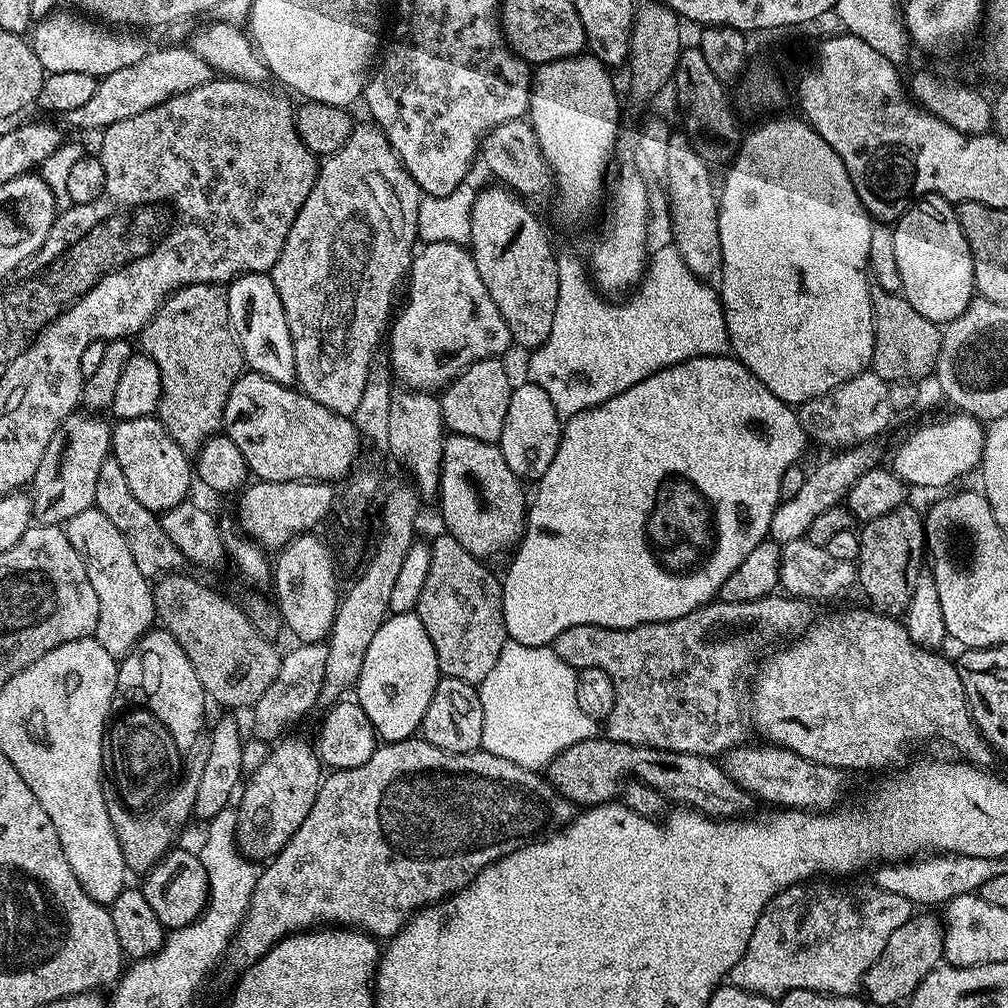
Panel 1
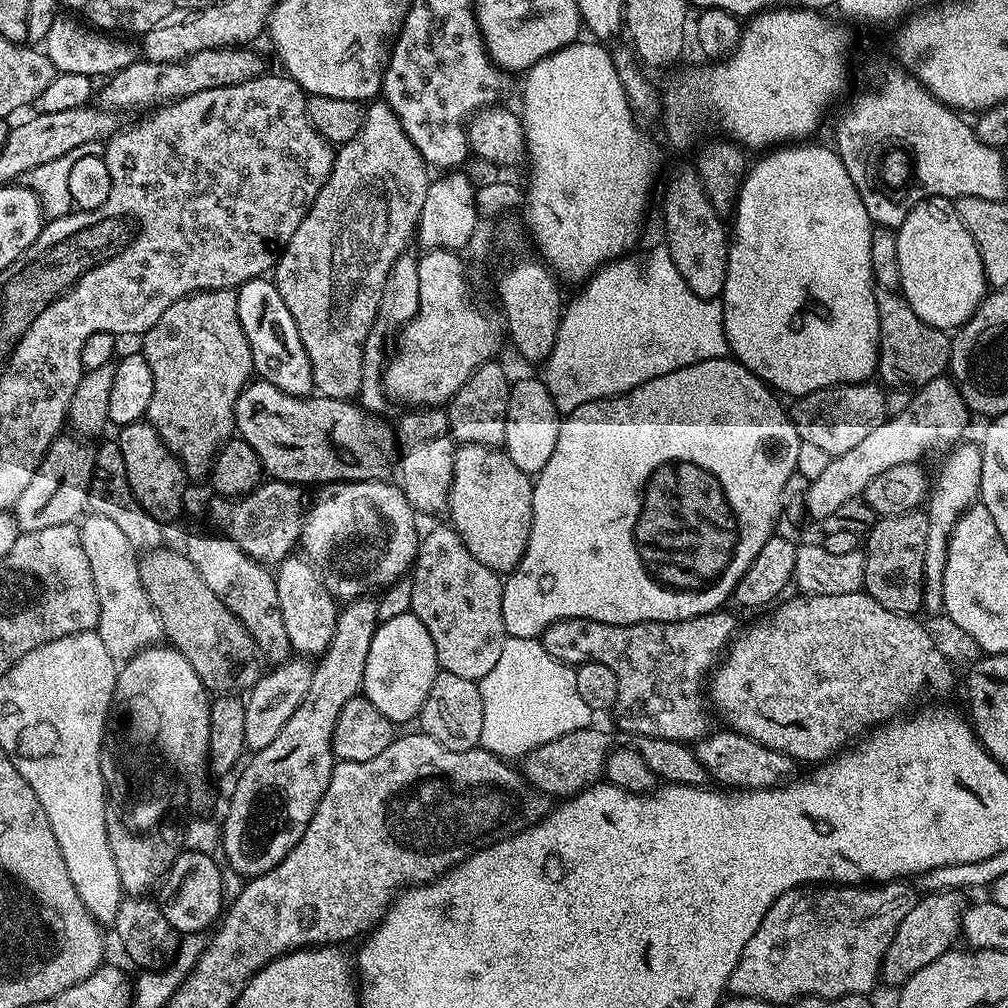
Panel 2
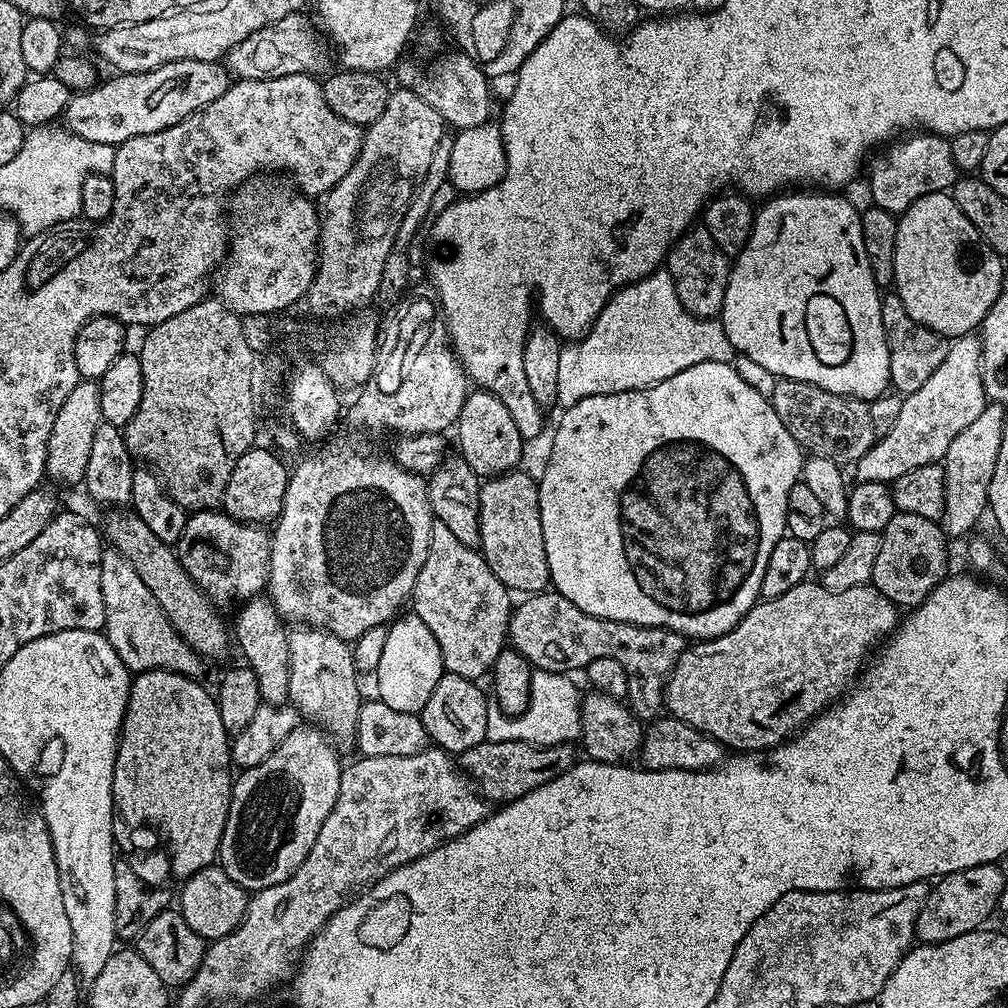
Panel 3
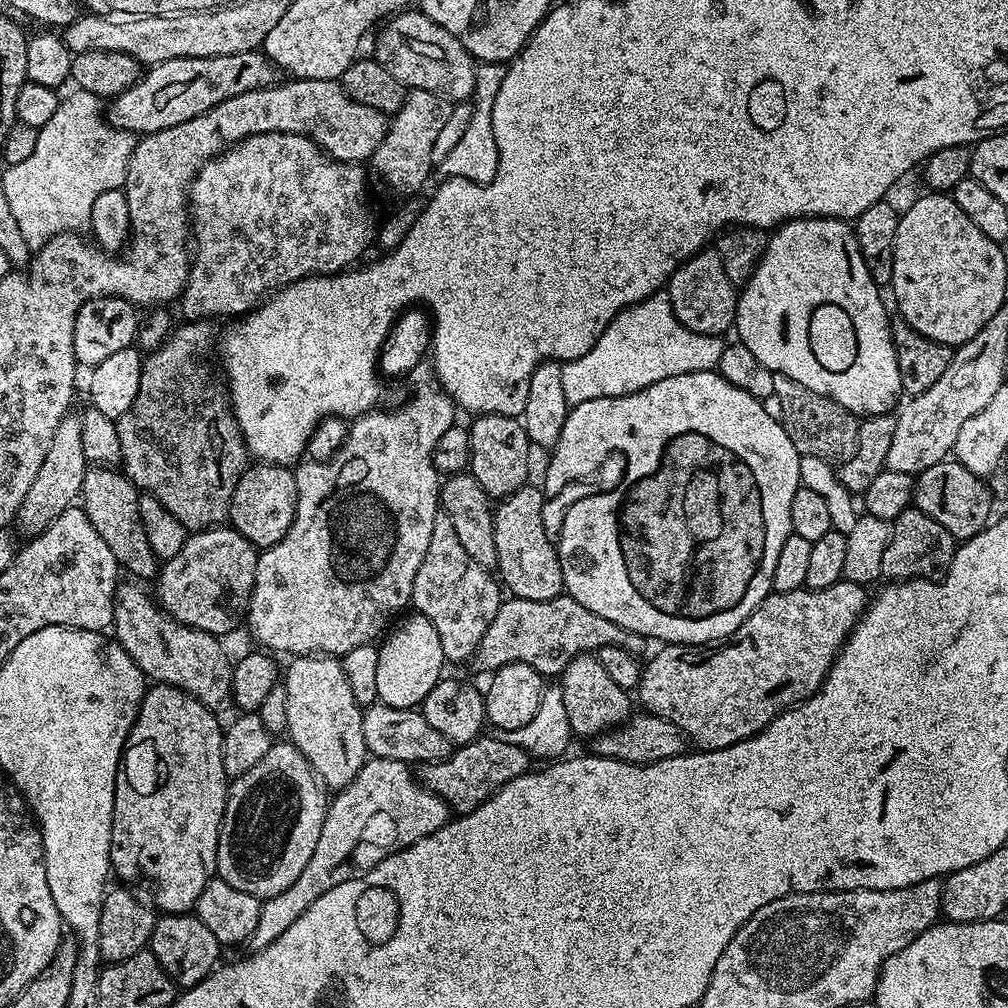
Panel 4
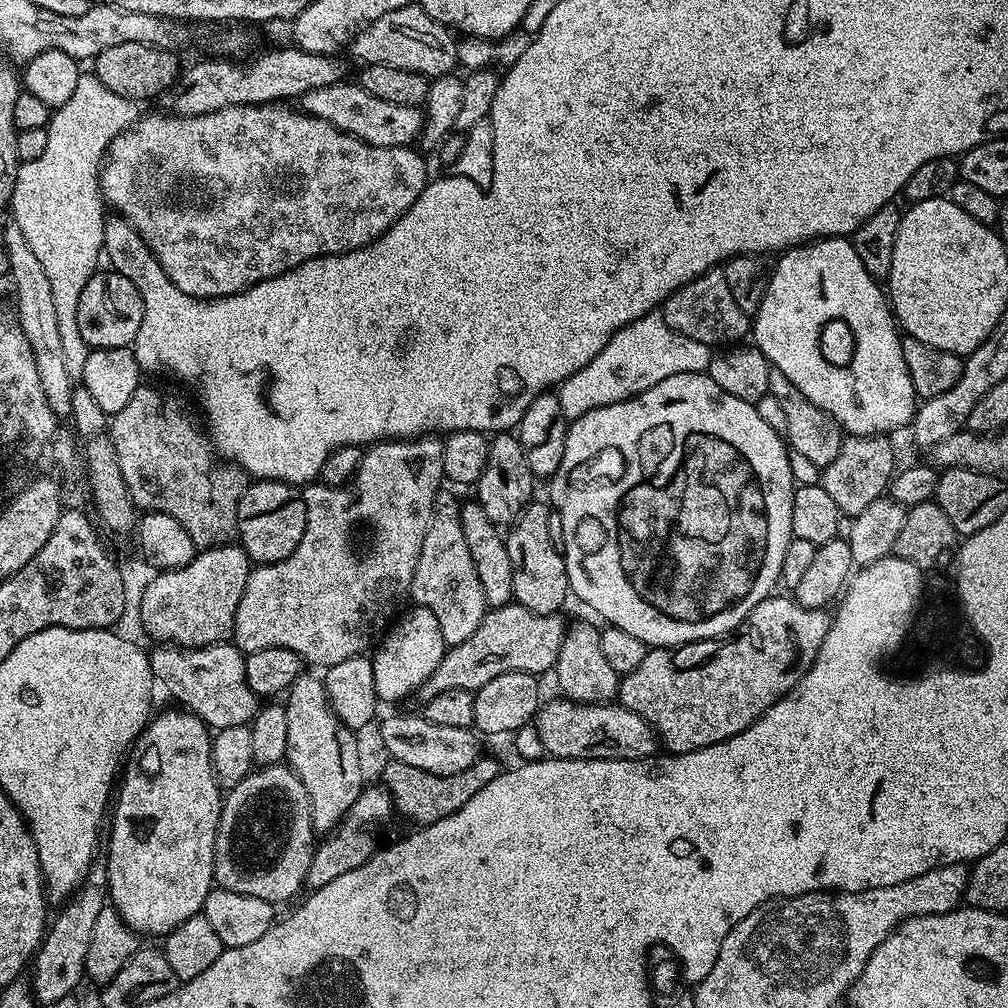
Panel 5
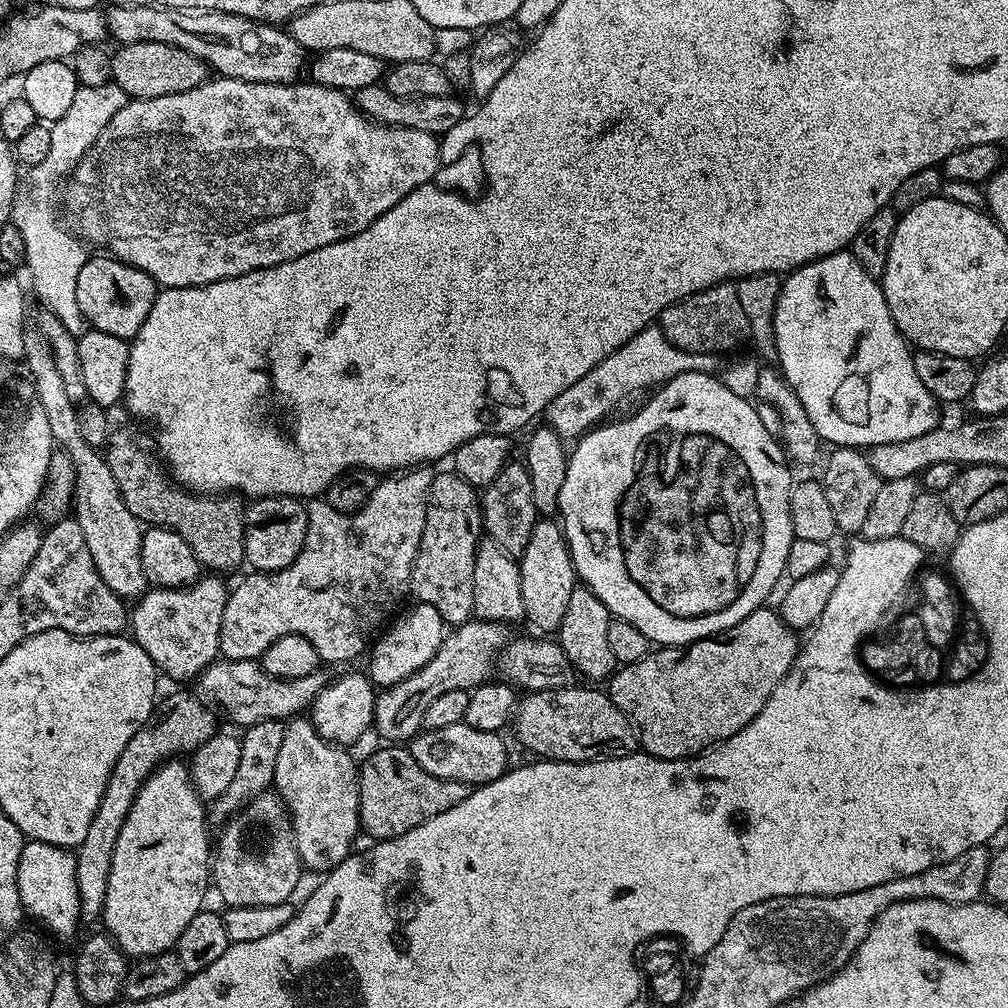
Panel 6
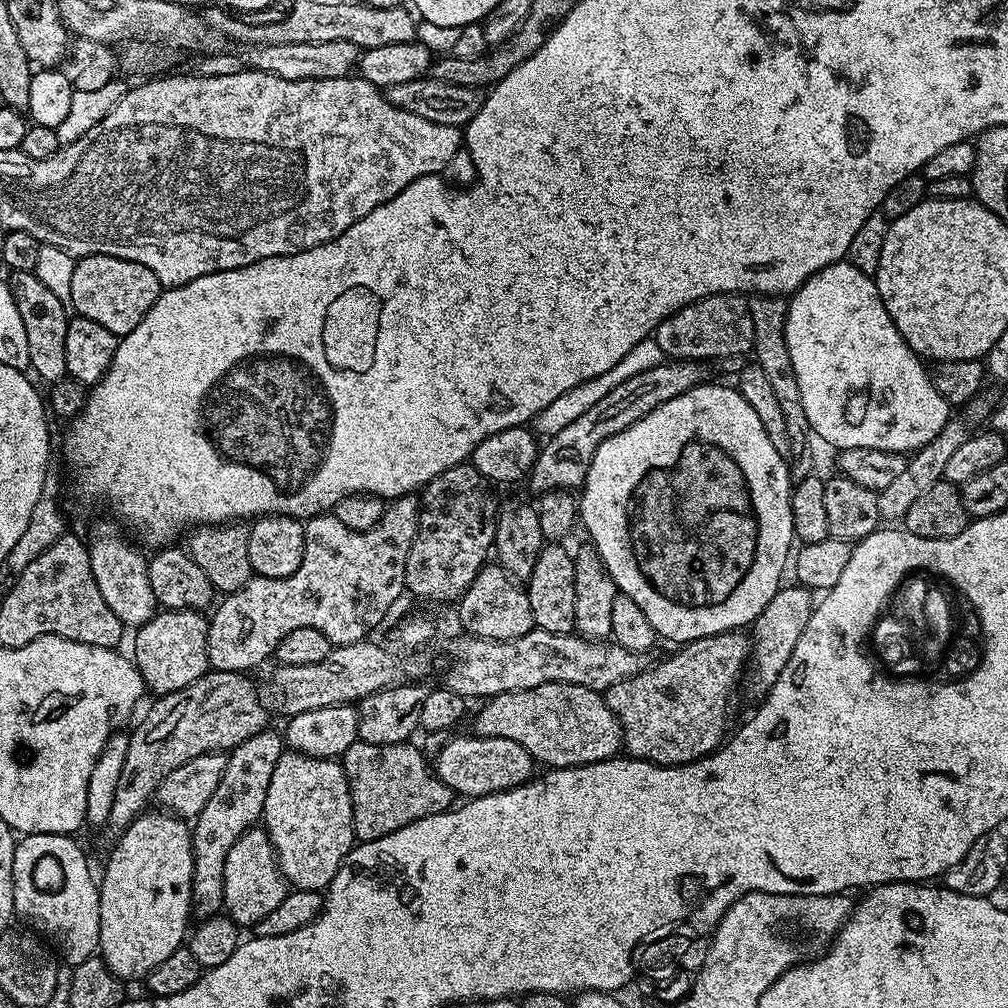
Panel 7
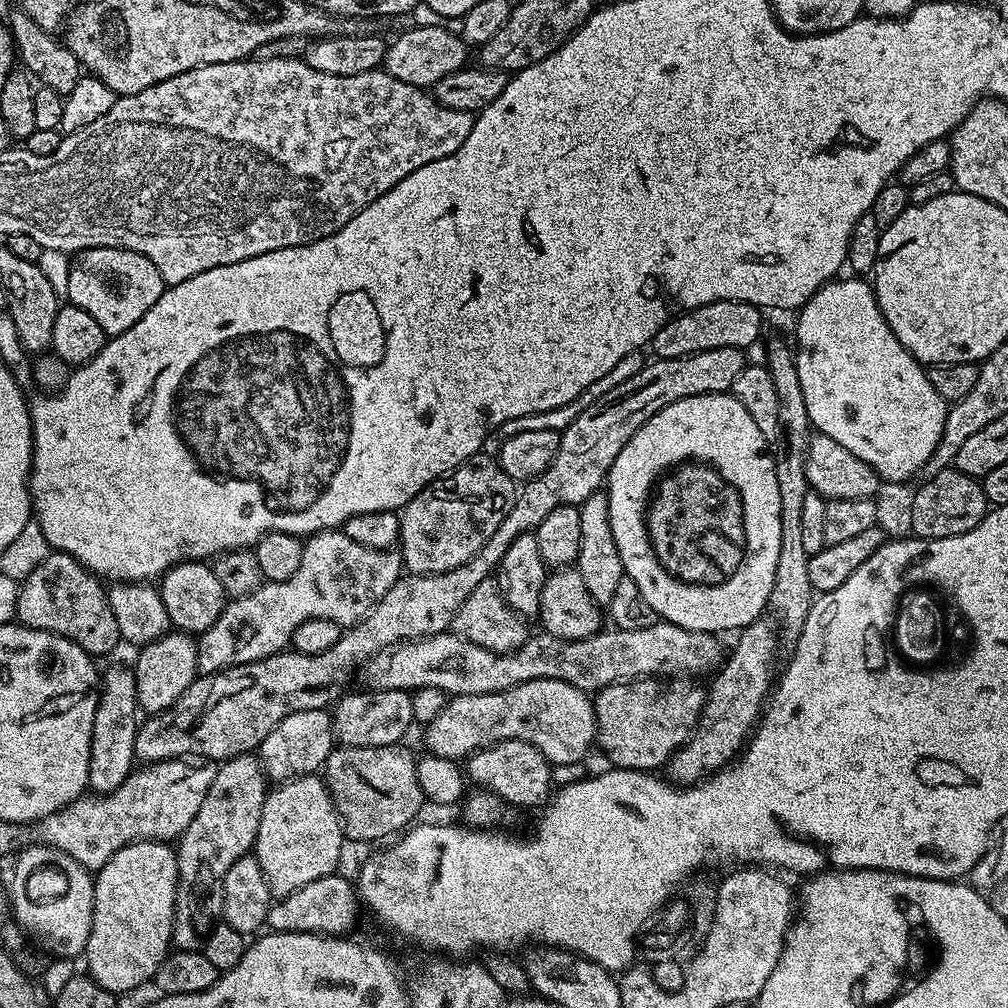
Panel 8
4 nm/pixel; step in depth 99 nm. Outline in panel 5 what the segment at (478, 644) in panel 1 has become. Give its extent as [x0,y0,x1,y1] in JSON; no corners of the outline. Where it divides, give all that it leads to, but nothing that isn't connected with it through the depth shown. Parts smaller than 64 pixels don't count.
[410,490,488,645]

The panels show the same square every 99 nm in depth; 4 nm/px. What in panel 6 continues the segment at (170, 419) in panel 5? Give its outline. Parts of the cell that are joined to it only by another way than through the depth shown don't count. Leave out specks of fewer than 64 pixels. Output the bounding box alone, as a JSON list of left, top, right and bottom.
[106,431,244,574]

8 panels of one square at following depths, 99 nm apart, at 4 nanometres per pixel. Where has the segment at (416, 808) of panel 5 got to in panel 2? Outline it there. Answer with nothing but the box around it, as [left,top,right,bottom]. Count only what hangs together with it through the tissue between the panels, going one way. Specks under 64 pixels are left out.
[522,726,610,798]

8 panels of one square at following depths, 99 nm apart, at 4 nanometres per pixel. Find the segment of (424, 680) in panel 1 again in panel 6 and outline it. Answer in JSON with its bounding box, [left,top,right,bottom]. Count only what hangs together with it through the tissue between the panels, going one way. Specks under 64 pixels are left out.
[366,602,446,690]

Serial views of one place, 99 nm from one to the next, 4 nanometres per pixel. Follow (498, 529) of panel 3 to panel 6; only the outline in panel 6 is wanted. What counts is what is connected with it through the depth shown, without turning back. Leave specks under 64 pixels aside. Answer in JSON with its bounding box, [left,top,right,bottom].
[518,518,578,633]

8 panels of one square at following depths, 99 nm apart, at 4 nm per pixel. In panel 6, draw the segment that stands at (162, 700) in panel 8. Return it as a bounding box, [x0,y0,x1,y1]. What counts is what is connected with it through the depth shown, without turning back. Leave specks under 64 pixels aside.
[130,574,229,681]

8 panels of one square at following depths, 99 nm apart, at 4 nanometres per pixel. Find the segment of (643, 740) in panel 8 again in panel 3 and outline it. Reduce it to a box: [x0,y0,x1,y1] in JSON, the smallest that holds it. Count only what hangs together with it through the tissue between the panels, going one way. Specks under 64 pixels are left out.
[664,582,898,753]

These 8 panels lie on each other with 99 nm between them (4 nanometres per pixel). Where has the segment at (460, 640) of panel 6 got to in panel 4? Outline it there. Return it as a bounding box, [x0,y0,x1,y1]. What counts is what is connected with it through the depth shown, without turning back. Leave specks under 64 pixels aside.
[474,594,645,678]

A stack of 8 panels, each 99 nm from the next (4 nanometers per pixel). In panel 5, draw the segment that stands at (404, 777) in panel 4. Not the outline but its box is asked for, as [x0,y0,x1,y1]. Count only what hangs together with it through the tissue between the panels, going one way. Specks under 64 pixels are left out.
[306,786,394,890]

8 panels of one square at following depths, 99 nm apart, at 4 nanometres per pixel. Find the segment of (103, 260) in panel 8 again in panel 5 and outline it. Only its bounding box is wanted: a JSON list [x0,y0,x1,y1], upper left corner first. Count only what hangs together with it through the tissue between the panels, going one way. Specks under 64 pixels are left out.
[78,270,142,349]

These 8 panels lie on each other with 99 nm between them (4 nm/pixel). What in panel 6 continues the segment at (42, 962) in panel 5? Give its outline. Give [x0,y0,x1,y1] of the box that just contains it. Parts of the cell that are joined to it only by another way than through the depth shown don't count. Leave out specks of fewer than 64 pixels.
[74,692,218,923]

